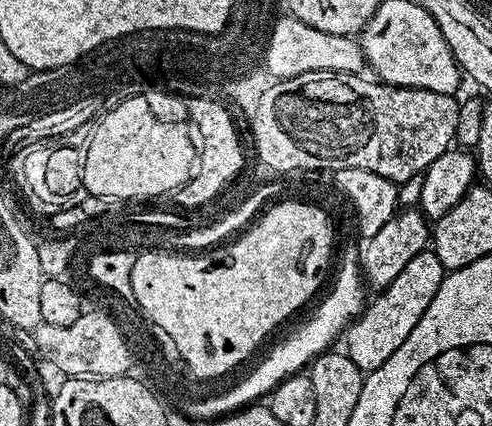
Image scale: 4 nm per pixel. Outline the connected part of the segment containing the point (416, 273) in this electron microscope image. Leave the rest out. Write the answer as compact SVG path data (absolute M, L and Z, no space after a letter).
M427 248L412 256L412 260L404 264L404 272L400 272L400 276L392 280L392 284L377 291L373 295L375 298L371 302L369 299L362 313L346 327L344 352L352 360L352 364L356 364L356 368L363 372L380 368L384 360L388 360L388 356L392 356L392 352L396 352L396 348L400 348L400 344L408 340L412 328L420 324L420 316L424 316L428 304L432 304L443 277L442 265L433 249Z

